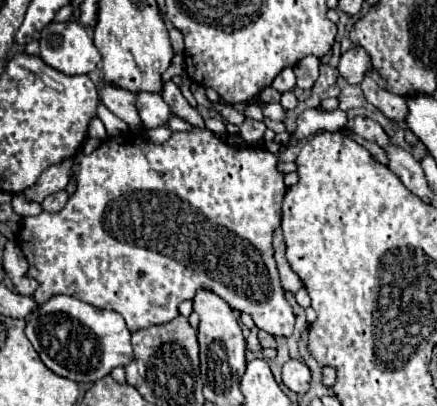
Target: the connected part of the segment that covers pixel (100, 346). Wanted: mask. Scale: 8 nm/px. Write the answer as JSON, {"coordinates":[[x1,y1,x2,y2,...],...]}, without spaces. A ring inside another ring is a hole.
{"coordinates":[[55,295,37,305,27,317,25,335,53,373,77,383,95,383,109,375,113,367,125,367,133,359,125,319,117,311,93,307,69,295]]}

